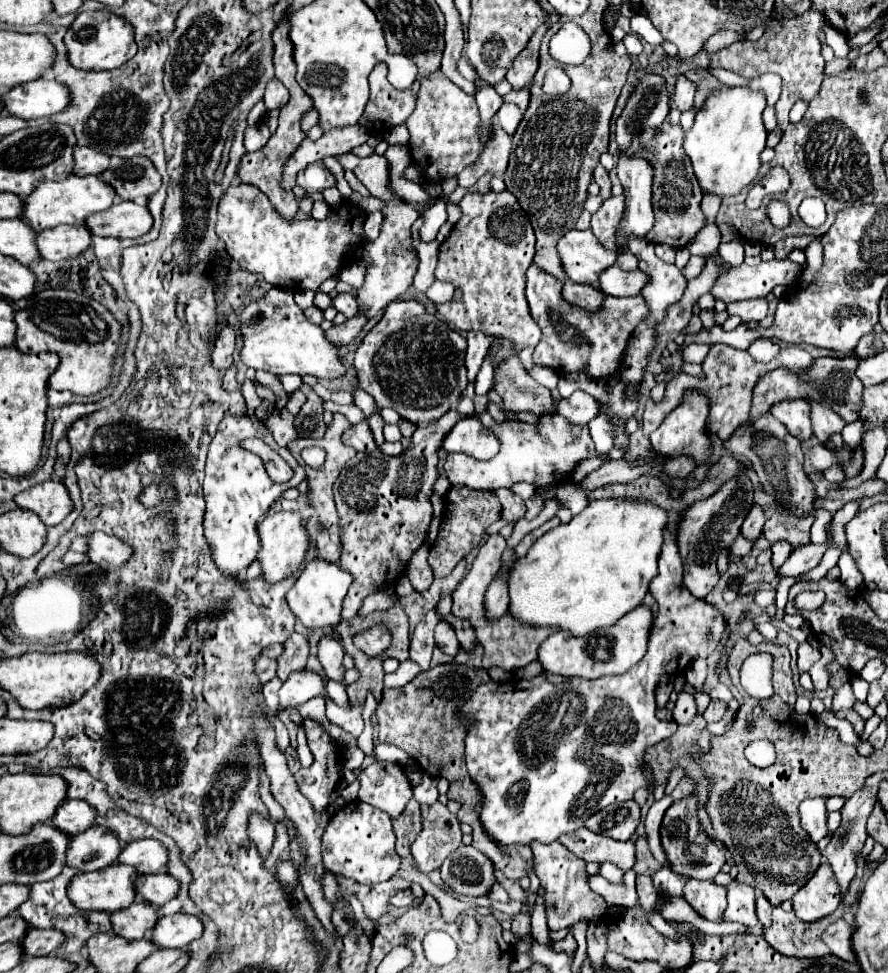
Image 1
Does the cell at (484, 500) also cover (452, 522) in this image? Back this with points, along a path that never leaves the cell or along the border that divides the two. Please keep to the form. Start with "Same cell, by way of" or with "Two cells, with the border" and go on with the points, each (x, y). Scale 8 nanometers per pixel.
Same cell, by way of (465, 508)

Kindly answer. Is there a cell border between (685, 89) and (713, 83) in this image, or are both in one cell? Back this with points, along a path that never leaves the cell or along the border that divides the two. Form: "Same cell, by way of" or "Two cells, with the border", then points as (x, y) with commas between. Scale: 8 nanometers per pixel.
Two cells, with the border (685, 75), (687, 79), (694, 81), (697, 85), (697, 90), (694, 98), (694, 109)

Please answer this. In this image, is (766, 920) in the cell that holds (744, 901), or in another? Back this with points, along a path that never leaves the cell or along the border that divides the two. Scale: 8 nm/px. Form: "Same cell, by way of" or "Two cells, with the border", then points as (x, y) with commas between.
Two cells, with the border (756, 893), (755, 900), (757, 918), (759, 921), (758, 927)

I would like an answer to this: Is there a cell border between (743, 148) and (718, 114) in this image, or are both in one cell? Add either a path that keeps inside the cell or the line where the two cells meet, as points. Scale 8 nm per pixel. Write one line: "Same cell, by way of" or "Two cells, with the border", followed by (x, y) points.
Same cell, by way of (730, 131)

